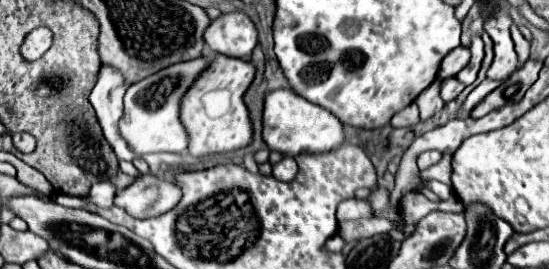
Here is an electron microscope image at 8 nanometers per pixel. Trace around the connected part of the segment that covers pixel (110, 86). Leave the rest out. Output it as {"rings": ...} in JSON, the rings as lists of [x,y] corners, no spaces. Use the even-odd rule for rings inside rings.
{"rings":[[[102,65],[98,71],[98,81],[90,93],[90,103],[96,109],[96,117],[102,125],[104,137],[112,145],[118,159],[132,161],[136,155],[132,153],[132,149],[128,149],[128,145],[124,145],[124,141],[120,141],[118,133],[118,121],[122,117],[122,97],[126,89],[128,83],[124,75],[110,65]]]}

